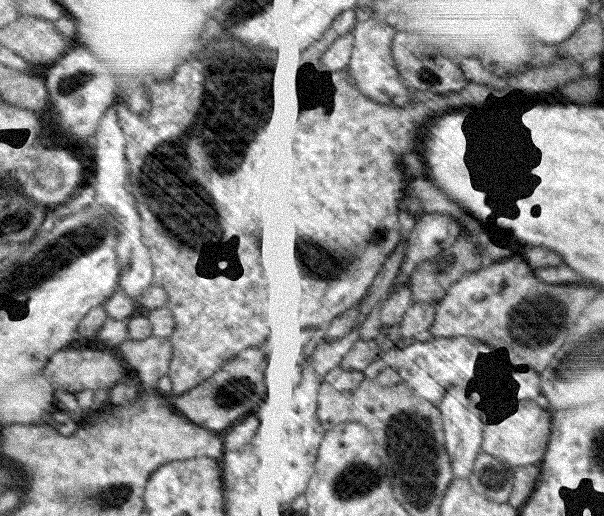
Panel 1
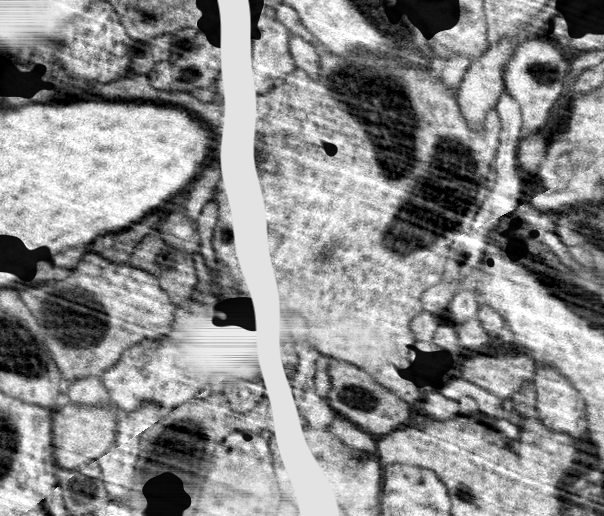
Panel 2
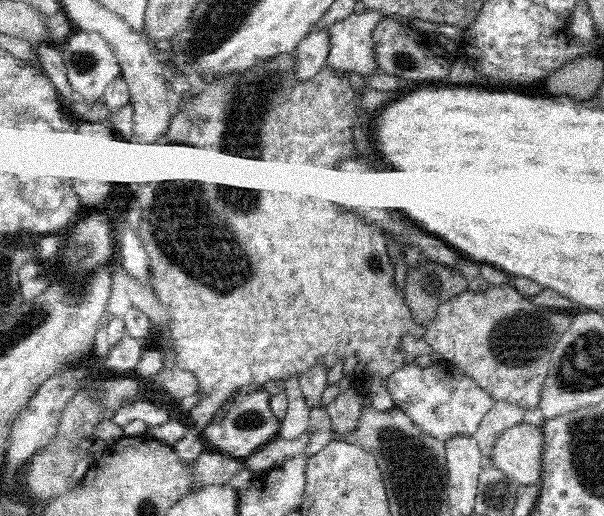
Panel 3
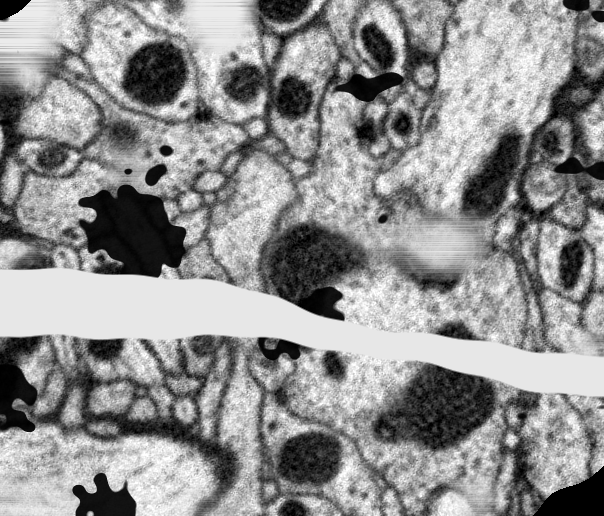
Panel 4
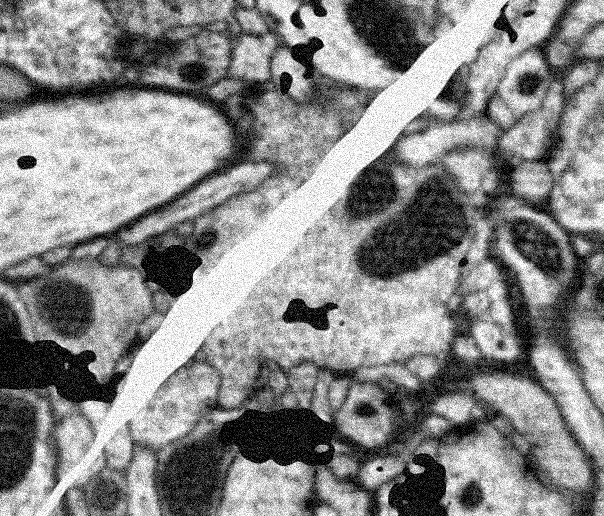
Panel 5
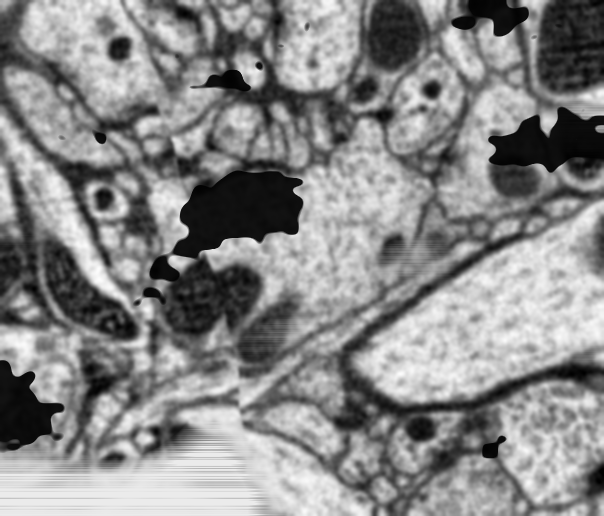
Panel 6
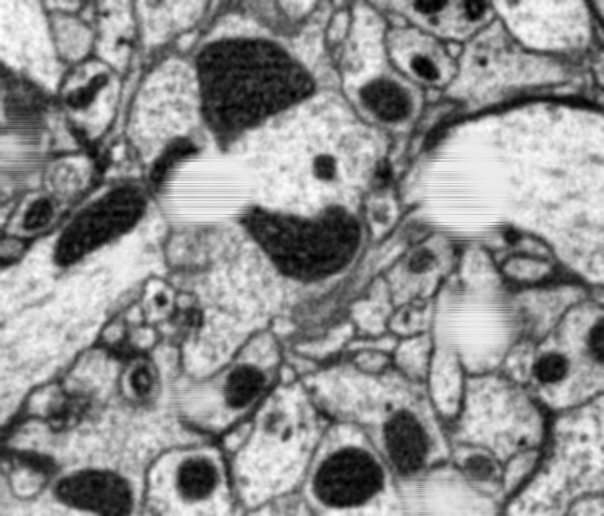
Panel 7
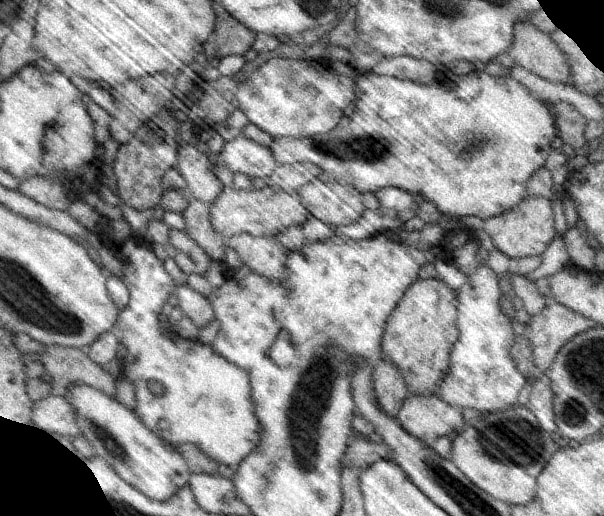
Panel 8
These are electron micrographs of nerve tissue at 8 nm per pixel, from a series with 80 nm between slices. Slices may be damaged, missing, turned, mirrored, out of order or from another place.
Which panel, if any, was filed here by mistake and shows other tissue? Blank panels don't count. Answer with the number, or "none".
8

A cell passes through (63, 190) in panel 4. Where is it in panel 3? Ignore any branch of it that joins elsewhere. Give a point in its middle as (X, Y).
(518, 452)

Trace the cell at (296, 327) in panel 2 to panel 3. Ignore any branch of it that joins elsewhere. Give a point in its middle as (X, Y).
(313, 381)

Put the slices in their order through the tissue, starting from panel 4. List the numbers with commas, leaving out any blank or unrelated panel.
4, 7, 1, 2, 3, 5, 6

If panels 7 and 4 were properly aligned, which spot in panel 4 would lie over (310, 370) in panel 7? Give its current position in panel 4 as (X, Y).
(240, 142)

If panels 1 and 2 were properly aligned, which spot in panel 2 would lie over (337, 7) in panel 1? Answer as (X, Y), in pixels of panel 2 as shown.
(297, 0)

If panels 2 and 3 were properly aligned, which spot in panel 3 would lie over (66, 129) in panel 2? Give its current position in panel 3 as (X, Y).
(531, 115)

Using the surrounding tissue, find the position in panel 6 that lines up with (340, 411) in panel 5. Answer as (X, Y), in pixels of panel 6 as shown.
(258, 131)

